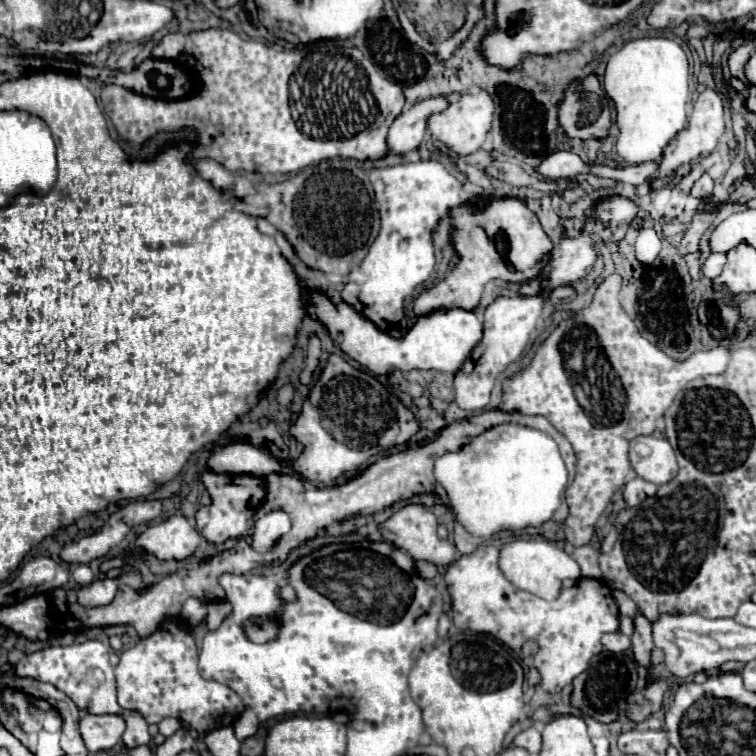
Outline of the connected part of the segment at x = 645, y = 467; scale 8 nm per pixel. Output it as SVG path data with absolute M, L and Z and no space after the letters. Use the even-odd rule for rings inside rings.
M636 437L630 443L630 463L638 477L664 485L678 473L676 455L664 437Z

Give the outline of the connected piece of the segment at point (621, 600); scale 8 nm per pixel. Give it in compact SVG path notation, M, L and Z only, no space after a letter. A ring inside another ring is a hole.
M614 591L614 599L616 599L616 605L618 605L618 609L620 609L622 615L626 615L626 617L636 617L638 607L636 607L636 603L634 603L626 593Z

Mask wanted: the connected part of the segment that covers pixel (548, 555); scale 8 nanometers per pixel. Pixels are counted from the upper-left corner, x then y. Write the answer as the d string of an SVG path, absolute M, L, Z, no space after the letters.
M534 537L534 539L518 539L512 543L506 543L500 551L500 569L512 581L518 589L524 589L532 595L538 595L542 599L556 599L562 589L564 579L578 579L580 567L578 563L566 555L564 549L560 549L556 543Z

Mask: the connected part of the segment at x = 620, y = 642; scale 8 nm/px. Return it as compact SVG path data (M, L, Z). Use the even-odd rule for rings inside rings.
M616 631L616 633L606 633L602 637L602 645L606 651L610 653L620 653L620 651L626 651L630 647L630 637L626 637L624 633Z

